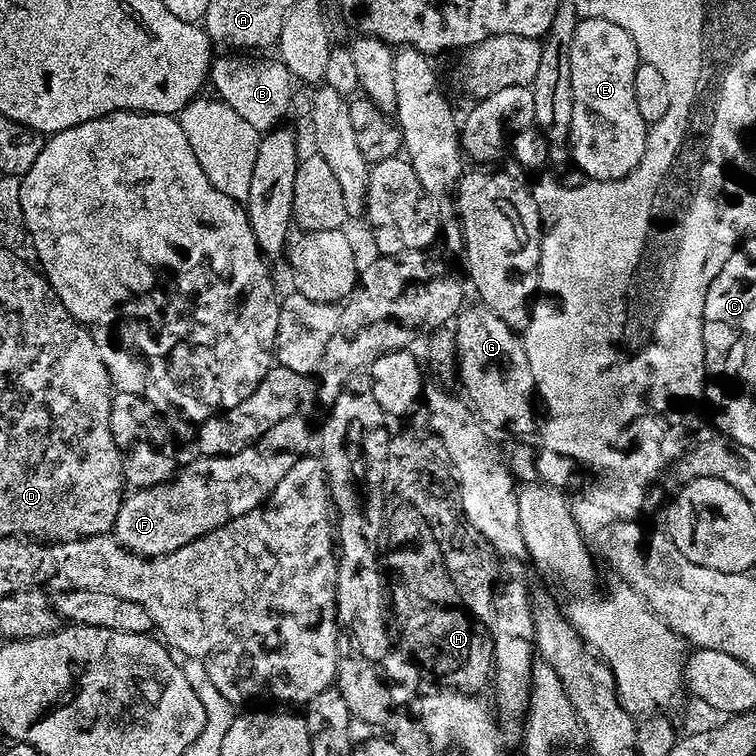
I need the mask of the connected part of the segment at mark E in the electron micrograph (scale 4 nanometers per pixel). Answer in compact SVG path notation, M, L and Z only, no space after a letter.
M589 16L577 19L574 39L570 45L570 86L574 90L574 114L570 114L570 134L568 135L568 147L570 149L570 160L574 165L584 171L583 175L589 180L621 180L642 162L642 154L646 154L646 142L648 141L649 124L644 121L642 114L638 110L638 101L634 98L634 74L641 63L638 54L638 46L634 46L634 38L622 26L614 22L606 22L606 18L590 18Z

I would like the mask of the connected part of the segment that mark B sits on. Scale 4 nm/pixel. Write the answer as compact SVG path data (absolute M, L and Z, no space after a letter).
M224 54L215 57L209 68L209 81L217 97L263 134L273 130L283 120L292 100L294 78L278 58L258 58L256 54Z

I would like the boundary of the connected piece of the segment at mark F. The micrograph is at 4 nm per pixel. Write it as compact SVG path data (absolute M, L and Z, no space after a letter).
M297 414L274 422L262 438L246 446L246 450L238 450L238 454L200 456L185 468L183 465L172 479L162 484L129 491L118 510L114 529L116 541L139 556L165 556L186 546L186 542L194 542L194 538L259 508L274 486L286 478L290 466L311 449L314 428L302 416Z

